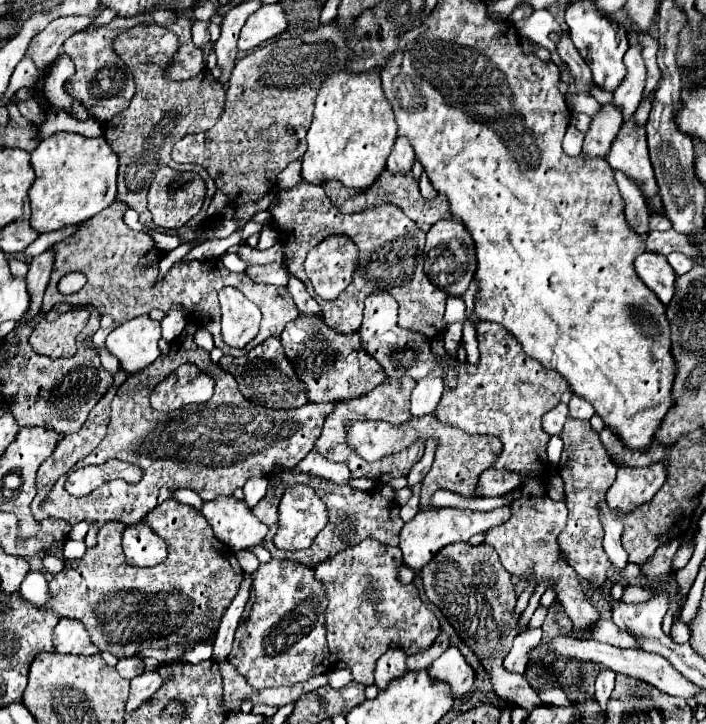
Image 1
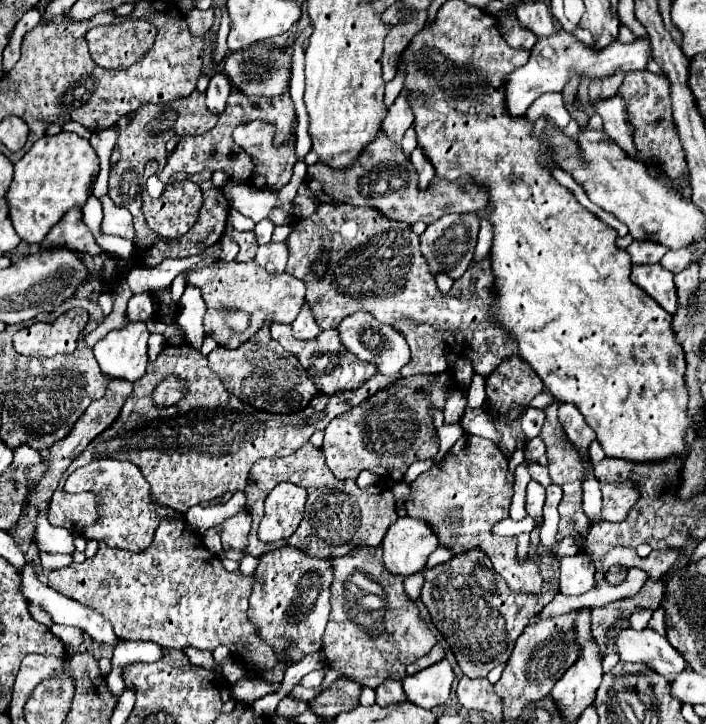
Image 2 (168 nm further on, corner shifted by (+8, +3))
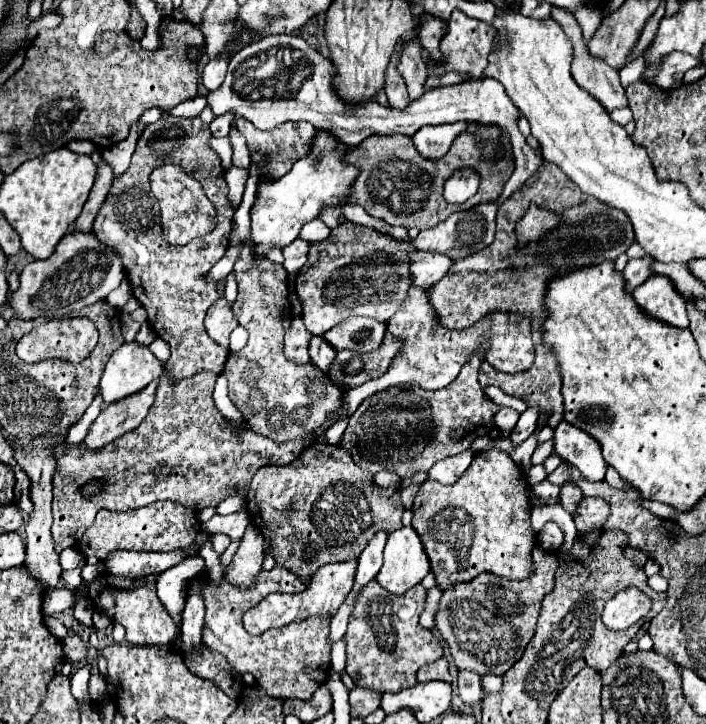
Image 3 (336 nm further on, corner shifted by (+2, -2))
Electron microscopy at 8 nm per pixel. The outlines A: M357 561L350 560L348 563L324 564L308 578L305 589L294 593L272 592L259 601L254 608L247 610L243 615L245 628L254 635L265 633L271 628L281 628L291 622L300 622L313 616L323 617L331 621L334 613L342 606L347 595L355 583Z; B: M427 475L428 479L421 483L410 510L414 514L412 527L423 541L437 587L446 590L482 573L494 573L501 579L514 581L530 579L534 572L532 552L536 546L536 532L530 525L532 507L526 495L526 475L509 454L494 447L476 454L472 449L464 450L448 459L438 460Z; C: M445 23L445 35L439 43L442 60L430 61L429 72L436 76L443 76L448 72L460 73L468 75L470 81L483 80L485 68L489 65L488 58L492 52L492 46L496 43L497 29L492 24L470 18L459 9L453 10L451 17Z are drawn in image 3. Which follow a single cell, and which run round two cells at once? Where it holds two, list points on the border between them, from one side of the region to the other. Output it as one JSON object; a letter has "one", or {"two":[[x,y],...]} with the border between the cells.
{"A":"one","B":{"two":[[474,453],[470,463],[453,483],[448,484],[428,479]]},"C":"one"}

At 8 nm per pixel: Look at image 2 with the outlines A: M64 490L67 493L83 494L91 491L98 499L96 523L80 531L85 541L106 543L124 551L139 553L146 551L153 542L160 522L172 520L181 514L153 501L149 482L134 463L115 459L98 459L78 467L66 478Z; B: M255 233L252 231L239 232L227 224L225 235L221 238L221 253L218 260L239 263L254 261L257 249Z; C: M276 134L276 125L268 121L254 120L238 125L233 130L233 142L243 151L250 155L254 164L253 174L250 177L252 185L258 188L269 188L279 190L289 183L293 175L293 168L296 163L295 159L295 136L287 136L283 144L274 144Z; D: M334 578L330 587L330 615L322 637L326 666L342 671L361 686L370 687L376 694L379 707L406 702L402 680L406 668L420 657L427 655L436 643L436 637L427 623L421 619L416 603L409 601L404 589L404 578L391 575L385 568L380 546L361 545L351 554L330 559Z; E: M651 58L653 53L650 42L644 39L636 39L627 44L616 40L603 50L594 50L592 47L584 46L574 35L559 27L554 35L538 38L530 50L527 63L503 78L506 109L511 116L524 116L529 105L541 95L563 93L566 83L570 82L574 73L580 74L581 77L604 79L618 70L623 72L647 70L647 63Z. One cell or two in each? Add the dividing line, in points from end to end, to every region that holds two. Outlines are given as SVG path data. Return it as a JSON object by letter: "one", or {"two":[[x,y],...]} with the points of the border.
{"A":"one","B":{"two":[[225,235],[227,234],[238,245],[238,251],[234,259]]},"C":"one","D":{"two":[[401,680],[386,679],[374,690]]},"E":"one"}

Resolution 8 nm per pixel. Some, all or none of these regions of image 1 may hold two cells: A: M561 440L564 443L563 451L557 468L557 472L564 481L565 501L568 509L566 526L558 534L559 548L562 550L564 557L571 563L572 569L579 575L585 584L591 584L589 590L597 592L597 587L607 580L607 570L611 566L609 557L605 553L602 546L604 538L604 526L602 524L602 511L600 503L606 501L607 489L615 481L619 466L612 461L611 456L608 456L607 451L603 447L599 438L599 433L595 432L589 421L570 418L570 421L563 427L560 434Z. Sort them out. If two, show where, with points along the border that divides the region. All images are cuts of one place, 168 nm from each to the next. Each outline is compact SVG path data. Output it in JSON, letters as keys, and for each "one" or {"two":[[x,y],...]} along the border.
{"A":"one"}

